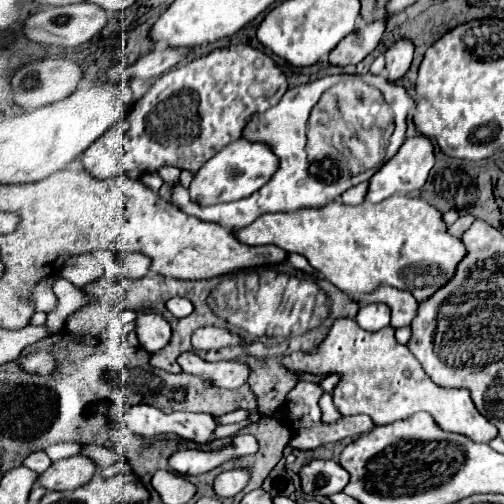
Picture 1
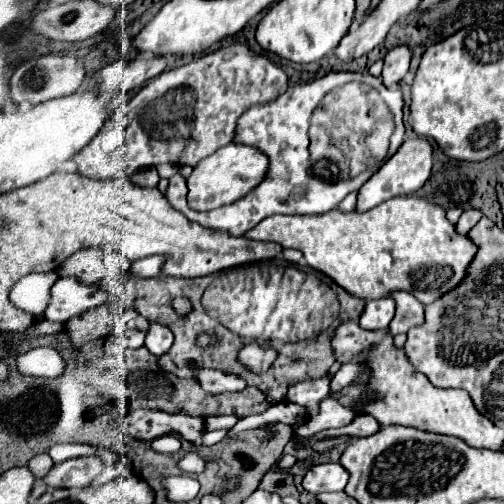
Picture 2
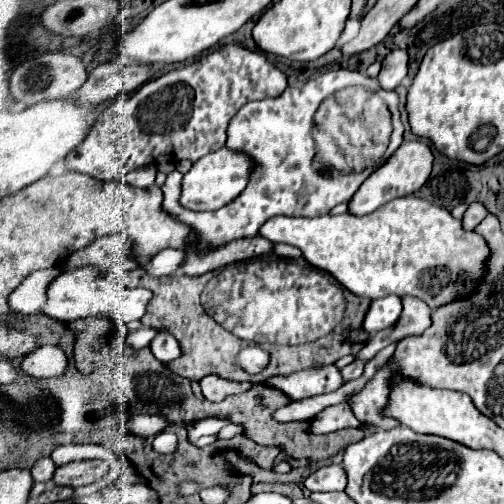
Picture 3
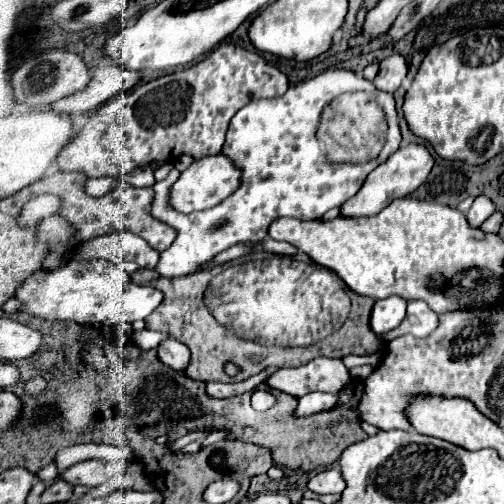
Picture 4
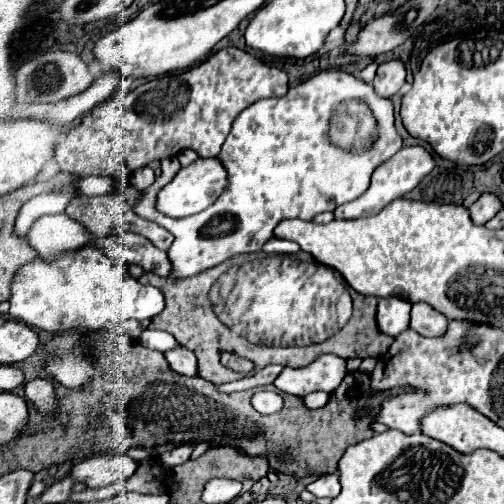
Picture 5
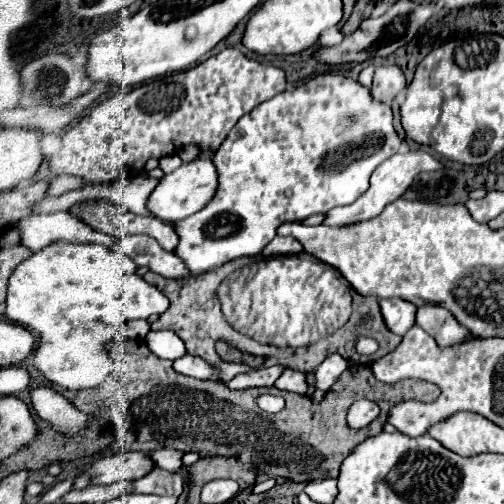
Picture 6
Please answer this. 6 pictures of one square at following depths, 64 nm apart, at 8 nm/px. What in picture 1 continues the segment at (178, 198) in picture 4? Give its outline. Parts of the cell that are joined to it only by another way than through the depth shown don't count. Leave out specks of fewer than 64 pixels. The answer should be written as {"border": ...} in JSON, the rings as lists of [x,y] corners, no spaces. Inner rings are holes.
{"border":[[[240,138],[232,144],[228,144],[224,150],[220,150],[212,160],[196,172],[190,184],[190,196],[198,204],[218,204],[218,202],[232,202],[246,198],[260,190],[264,184],[270,182],[270,178],[276,174],[280,166],[280,158],[272,152],[272,148],[264,142],[250,142],[246,138]]]}

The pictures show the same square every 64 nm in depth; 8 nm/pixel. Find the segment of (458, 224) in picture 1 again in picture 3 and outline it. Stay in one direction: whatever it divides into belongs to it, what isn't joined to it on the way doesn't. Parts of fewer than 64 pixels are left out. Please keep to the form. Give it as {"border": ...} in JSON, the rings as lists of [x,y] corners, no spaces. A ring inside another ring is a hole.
{"border":[[[470,204],[468,210],[464,212],[464,218],[462,218],[462,228],[464,230],[474,230],[484,218],[486,218],[488,210],[482,206],[482,204]]]}

